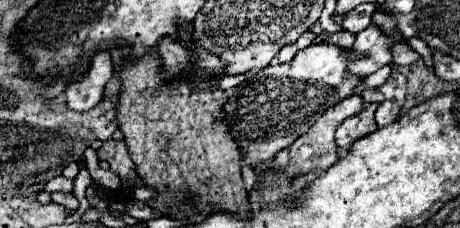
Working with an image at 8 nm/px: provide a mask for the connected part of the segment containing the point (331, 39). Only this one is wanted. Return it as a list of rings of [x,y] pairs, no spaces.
[[[337,31],[337,33],[321,33],[315,37],[315,43],[333,43],[343,49],[349,49],[355,41],[355,35],[349,31]]]

